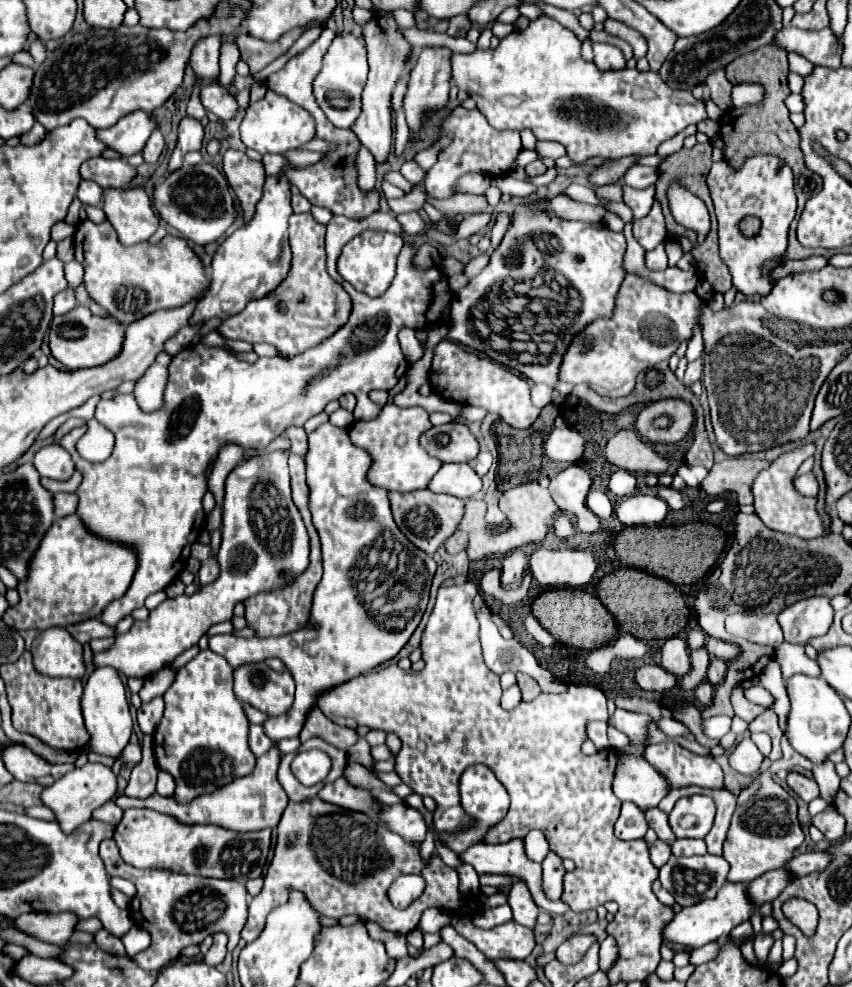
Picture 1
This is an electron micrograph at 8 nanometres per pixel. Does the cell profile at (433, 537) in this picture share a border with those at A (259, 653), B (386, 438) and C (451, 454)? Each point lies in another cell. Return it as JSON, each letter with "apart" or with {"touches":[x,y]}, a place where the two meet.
{"A":{"touches":[391,511]},"B":{"touches":[407,492]},"C":"apart"}

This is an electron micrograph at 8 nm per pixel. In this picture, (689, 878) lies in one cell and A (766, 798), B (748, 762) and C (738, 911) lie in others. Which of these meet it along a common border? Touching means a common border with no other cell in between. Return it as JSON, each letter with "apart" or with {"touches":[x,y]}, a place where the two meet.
{"A":{"touches":[728,866]},"B":"apart","C":{"touches":[706,899]}}

